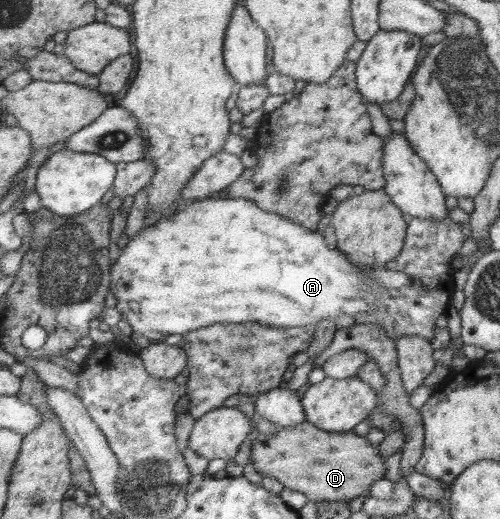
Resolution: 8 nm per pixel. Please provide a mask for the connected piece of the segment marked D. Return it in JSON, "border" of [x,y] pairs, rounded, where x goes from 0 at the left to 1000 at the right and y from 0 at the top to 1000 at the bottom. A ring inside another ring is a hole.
{"border":[[[606,809],[582,823],[562,821],[560,829],[534,838],[520,834],[504,852],[500,879],[508,890],[510,906],[522,917],[542,917],[556,925],[570,942],[598,946],[612,961],[624,967],[698,967],[722,950],[736,950],[736,938],[752,923],[766,921],[772,882],[764,881],[752,859],[738,854],[726,840],[714,840],[704,830],[666,832],[646,830],[624,815]]]}

